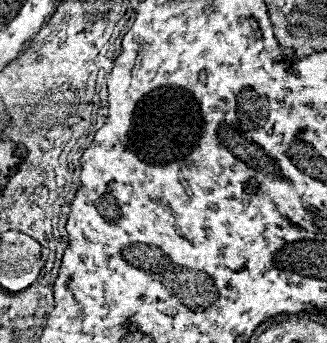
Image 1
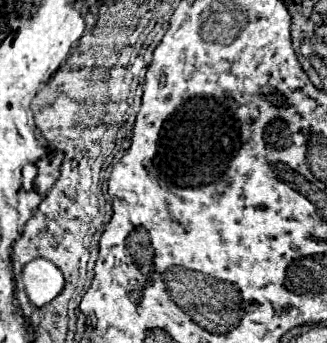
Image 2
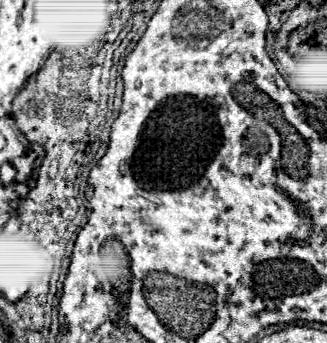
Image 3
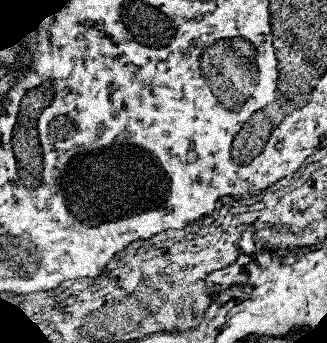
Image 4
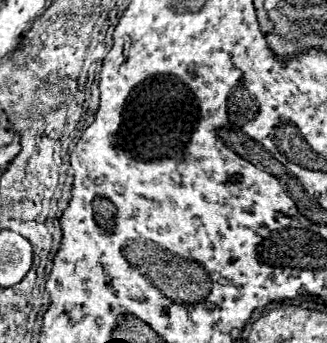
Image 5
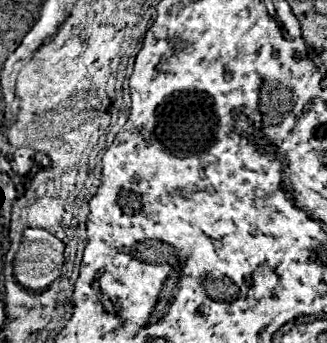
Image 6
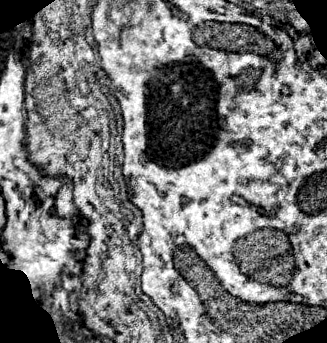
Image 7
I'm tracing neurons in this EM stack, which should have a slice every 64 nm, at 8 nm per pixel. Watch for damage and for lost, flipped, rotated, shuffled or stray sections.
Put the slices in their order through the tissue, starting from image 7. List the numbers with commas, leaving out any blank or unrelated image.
7, 4, 3, 2, 5, 1, 6

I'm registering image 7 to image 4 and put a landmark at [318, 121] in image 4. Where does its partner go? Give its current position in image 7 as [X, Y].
[193, 329]

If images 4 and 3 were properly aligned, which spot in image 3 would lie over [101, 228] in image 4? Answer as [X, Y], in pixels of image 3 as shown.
[157, 103]

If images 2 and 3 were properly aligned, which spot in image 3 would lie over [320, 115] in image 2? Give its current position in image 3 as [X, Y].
[295, 117]

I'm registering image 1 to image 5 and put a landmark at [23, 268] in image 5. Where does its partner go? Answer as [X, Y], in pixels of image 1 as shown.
[29, 272]

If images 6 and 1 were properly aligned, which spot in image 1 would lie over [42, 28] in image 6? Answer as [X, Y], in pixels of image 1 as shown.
[20, 29]

